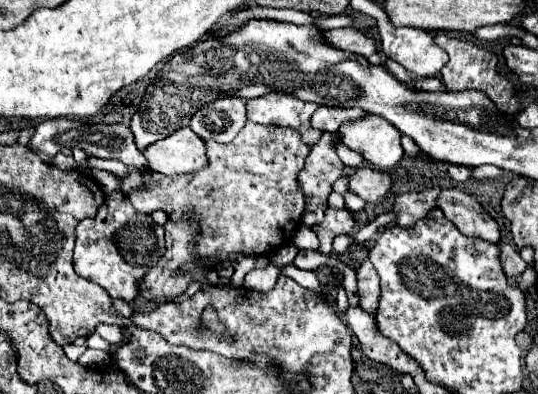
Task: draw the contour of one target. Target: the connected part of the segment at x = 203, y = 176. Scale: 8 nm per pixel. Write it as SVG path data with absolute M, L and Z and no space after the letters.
M246 123L228 145L206 141L208 165L204 169L174 179L130 169L130 177L122 179L122 193L144 215L162 209L172 221L180 221L186 217L184 211L194 211L202 219L202 233L196 237L198 255L218 255L220 261L234 261L238 253L270 255L288 241L288 227L292 239L300 223L304 193L298 185L298 171L306 155L308 145L296 131L272 131L272 127Z

